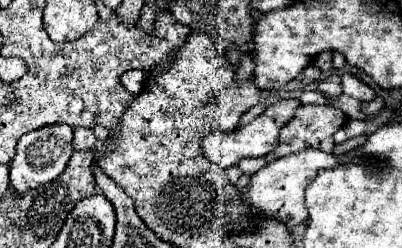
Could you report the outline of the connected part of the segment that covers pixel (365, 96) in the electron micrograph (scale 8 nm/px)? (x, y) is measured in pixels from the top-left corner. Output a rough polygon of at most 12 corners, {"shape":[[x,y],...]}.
{"shape":[[342,74],[342,90],[358,100],[372,100],[376,92],[354,74]]}

